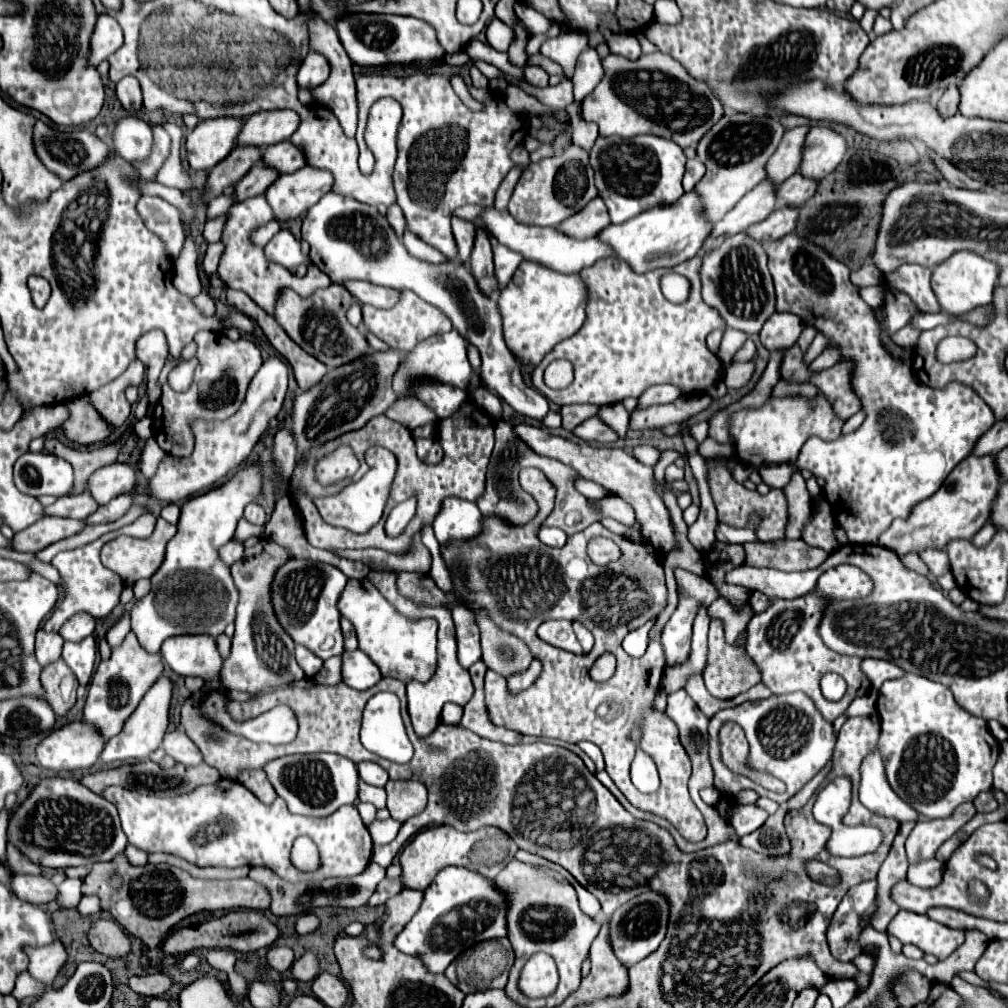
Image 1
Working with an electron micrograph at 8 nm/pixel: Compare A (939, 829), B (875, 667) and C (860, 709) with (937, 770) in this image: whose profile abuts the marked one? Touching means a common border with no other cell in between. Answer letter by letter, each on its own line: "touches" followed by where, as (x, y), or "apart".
A: touches (948, 815)
B: touches (891, 679)
C: touches (876, 701)

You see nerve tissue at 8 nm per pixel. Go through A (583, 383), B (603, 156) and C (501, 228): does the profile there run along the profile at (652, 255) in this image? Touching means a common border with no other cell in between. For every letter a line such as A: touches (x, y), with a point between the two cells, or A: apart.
A: touches (636, 271)
B: touches (645, 211)
C: touches (606, 244)

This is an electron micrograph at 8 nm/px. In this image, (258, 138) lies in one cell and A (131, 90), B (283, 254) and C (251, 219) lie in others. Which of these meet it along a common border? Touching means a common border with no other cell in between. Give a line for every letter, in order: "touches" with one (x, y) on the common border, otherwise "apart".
A: apart
B: apart
C: apart

